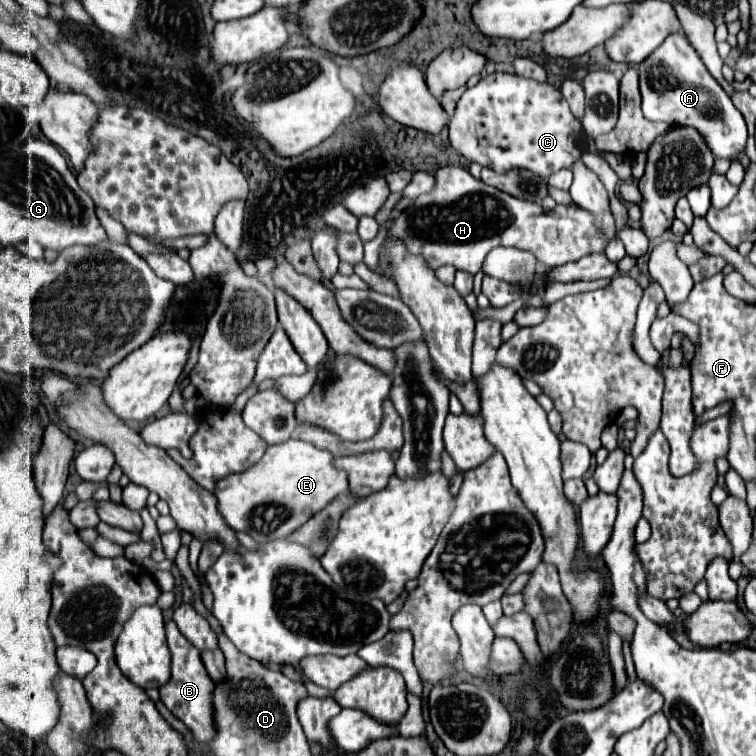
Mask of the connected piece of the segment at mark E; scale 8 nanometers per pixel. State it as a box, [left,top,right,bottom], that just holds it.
[214,438,348,542]

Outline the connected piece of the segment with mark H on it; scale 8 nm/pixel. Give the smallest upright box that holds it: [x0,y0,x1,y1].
[388,166,606,274]

